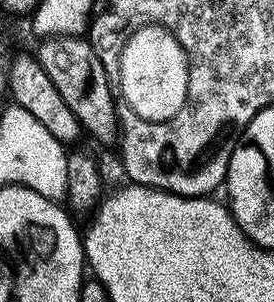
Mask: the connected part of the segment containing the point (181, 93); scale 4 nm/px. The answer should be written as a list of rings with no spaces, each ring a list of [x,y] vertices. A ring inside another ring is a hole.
[[[154,23],[130,34],[118,61],[116,86],[120,91],[121,101],[123,98],[130,105],[135,119],[167,122],[182,110],[182,105],[186,102],[189,71],[190,61],[180,40],[176,40],[170,30]]]

